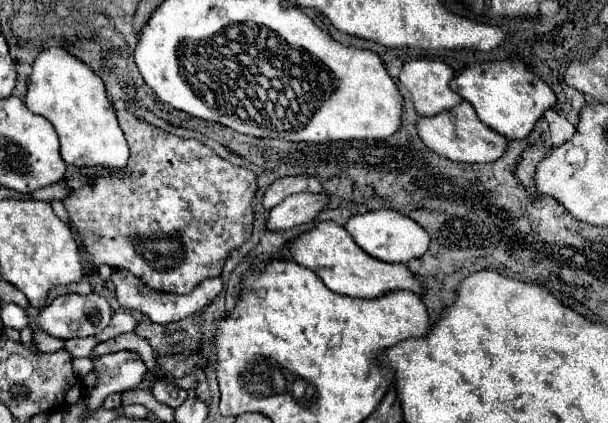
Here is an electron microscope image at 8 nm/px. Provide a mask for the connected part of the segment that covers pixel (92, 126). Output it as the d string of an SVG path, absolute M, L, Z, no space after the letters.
M49 47L43 49L35 63L33 71L27 79L27 95L25 95L25 105L29 111L45 117L57 131L59 137L59 151L61 159L67 165L77 165L77 167L125 167L129 159L129 149L123 137L123 131L117 123L115 109L105 93L105 85L101 77L83 61L79 61L75 55L71 55L63 47Z

